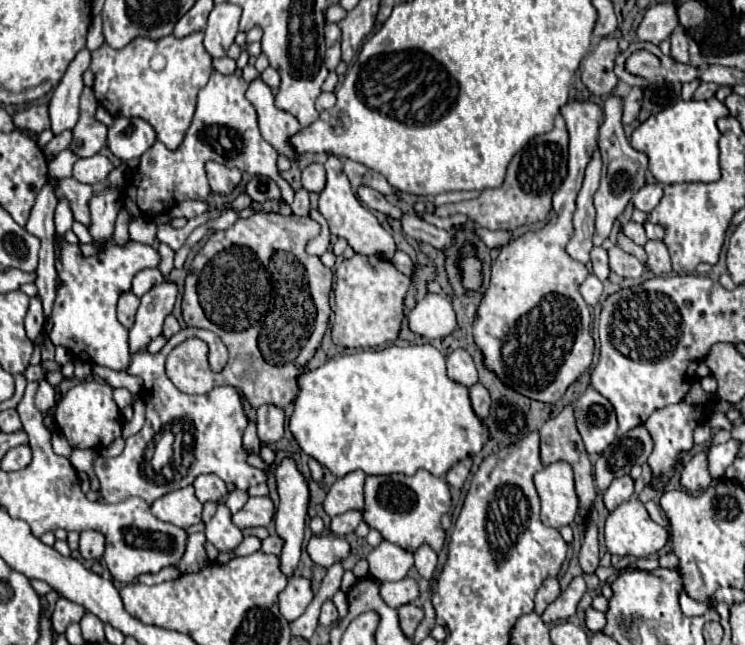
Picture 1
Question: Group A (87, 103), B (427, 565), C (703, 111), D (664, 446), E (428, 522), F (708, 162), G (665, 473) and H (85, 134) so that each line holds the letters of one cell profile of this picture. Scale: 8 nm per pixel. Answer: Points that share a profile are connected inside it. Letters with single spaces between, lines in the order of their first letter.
A H
B
C F
D G
E

